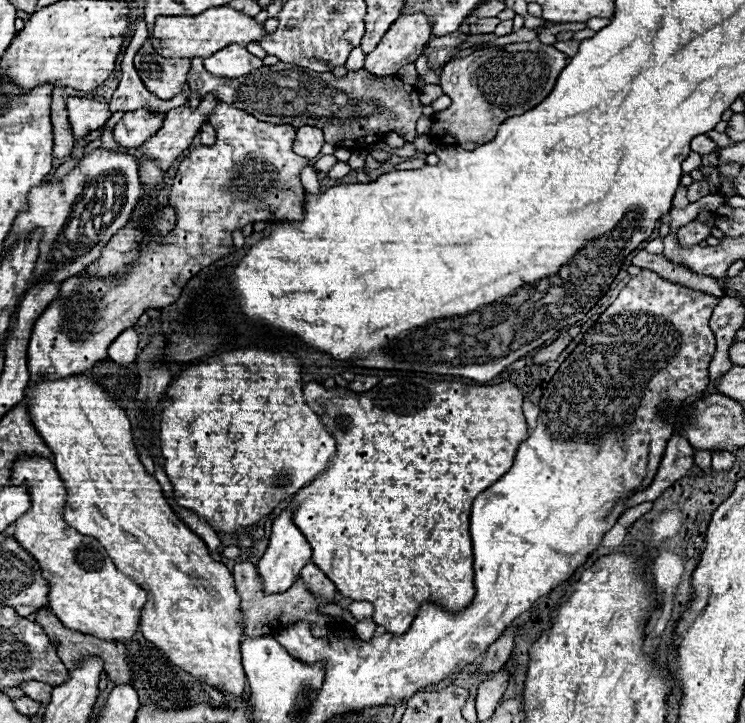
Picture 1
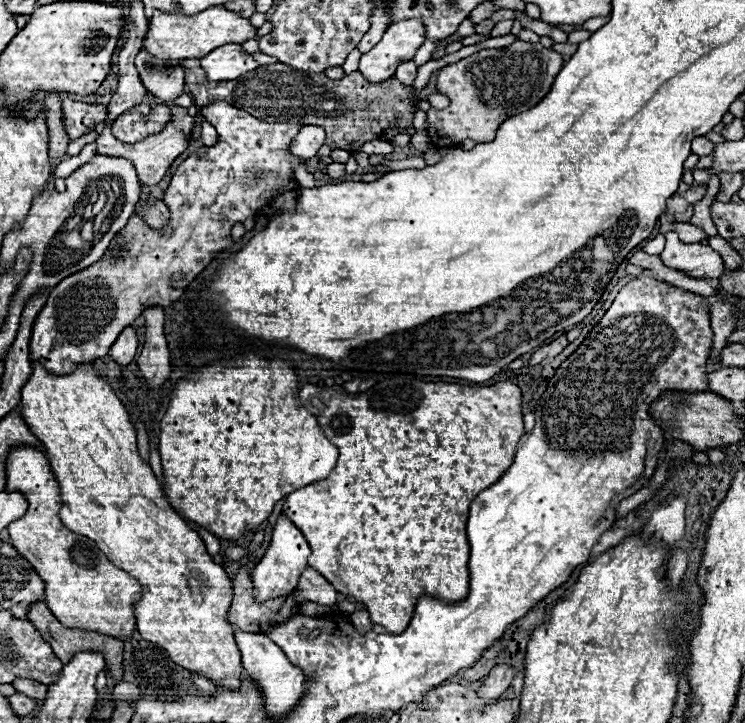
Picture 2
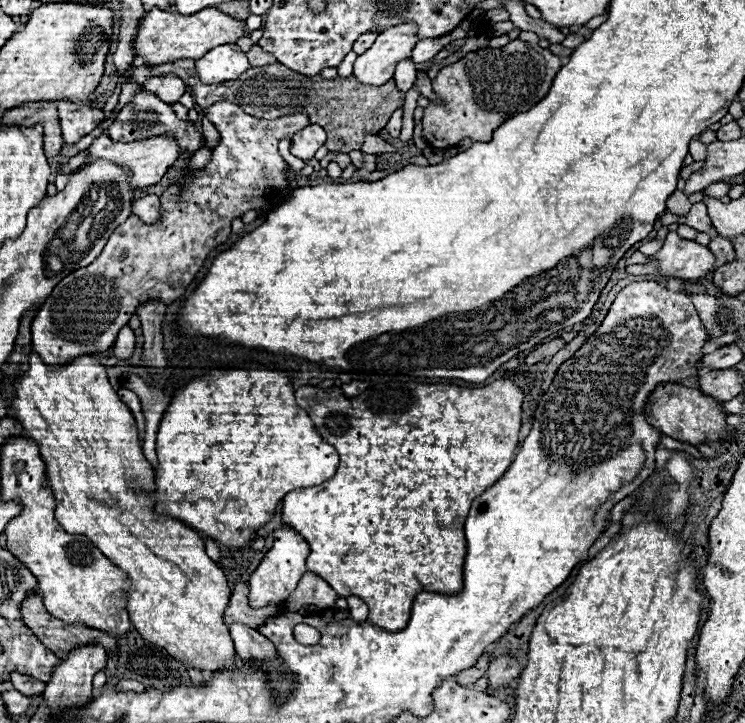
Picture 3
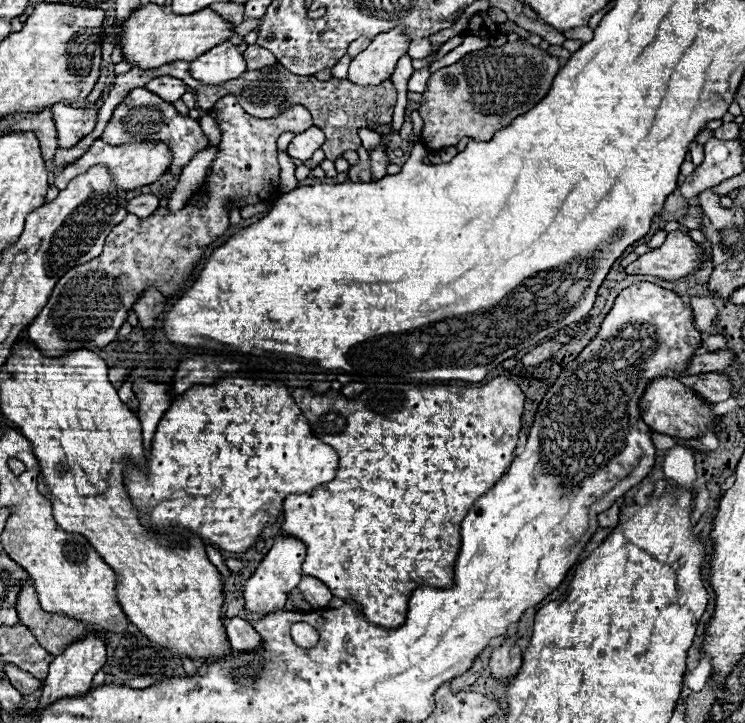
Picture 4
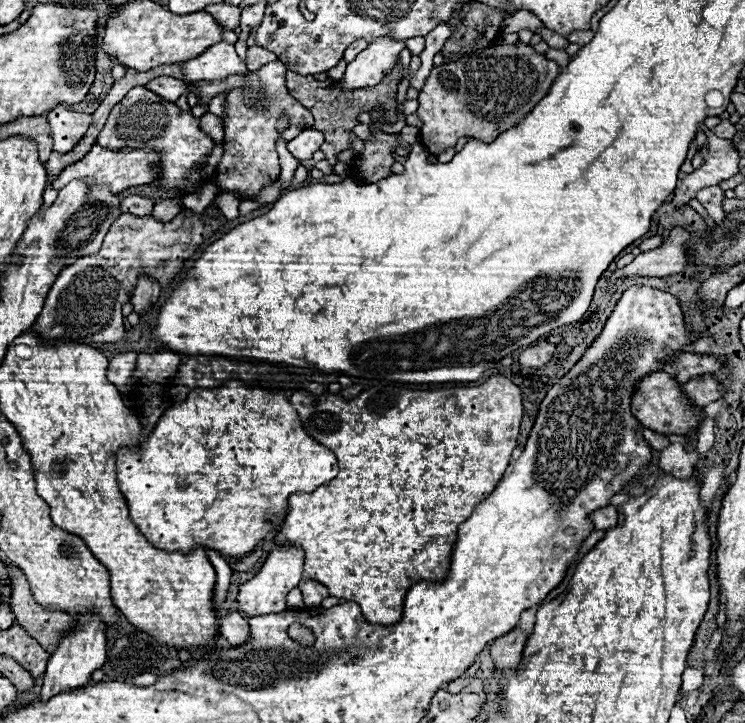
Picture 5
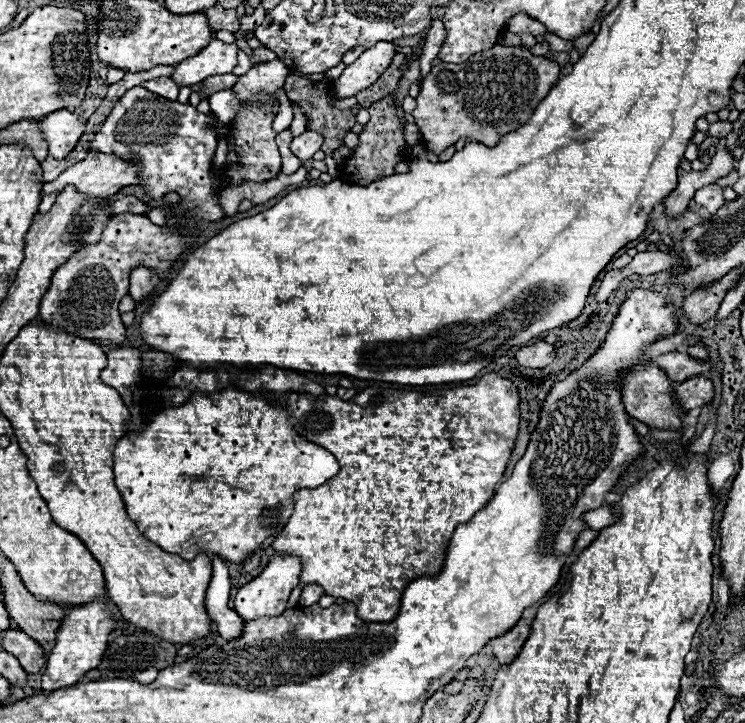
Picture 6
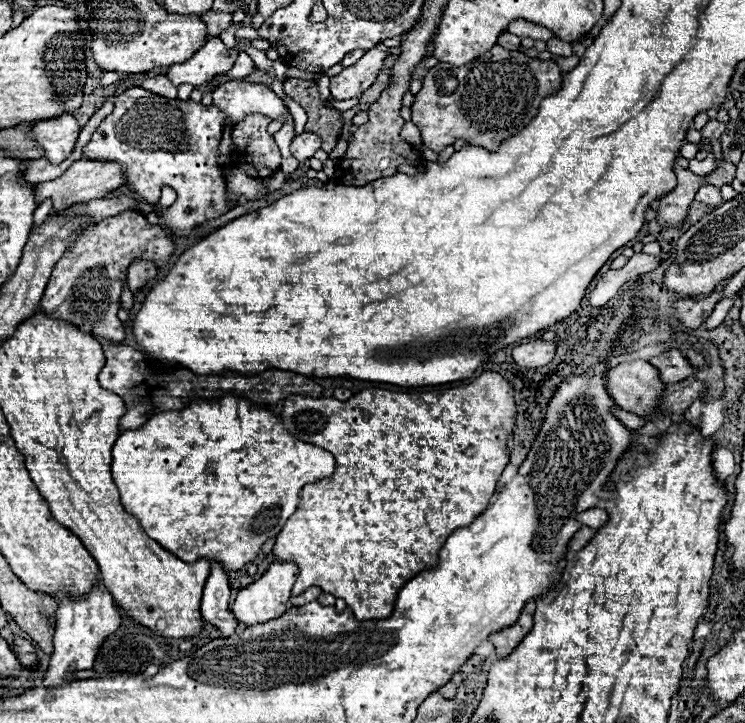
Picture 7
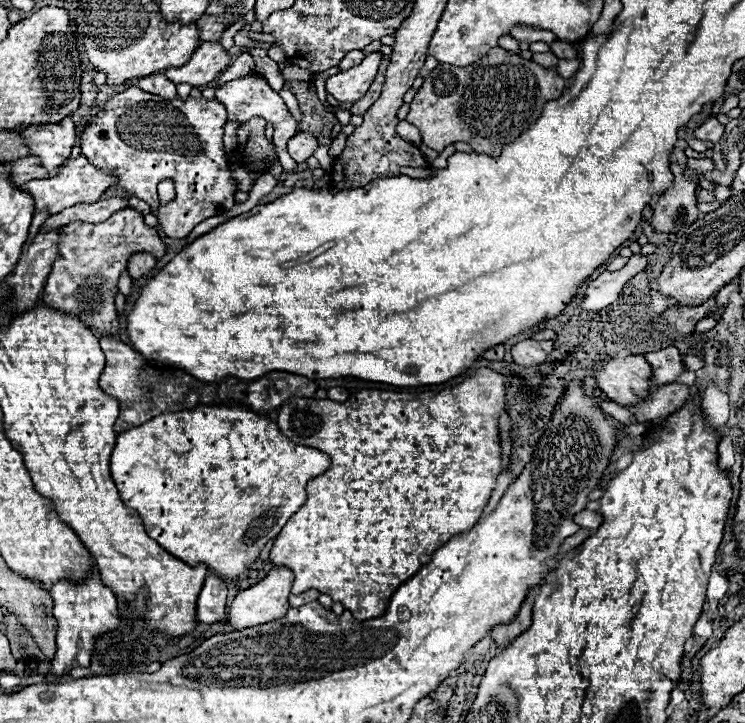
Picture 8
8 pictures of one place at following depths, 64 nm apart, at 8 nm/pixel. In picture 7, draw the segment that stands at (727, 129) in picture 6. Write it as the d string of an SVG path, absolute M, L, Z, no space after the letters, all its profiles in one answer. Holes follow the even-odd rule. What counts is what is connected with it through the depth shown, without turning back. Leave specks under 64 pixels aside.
M710 120L700 132L704 138L720 138L726 130L726 124L724 122L718 122L718 120Z

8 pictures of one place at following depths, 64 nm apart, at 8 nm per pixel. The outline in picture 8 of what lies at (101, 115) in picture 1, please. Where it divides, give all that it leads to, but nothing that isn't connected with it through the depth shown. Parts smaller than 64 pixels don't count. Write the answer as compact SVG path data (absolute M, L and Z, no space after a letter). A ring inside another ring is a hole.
M70 116L56 124L28 126L22 130L32 156L38 156L44 162L44 168L58 168L72 152L76 144L76 124Z

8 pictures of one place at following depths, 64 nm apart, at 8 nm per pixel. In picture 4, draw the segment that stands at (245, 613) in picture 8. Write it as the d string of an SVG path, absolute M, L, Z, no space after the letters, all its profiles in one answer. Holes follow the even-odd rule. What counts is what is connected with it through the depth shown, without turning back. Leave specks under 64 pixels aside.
M278 534L274 538L274 546L266 554L266 558L260 562L260 566L254 570L254 574L248 578L244 586L244 600L246 608L252 612L278 612L284 610L288 594L298 586L302 578L302 564L306 558L306 544L302 540L296 540L294 536Z

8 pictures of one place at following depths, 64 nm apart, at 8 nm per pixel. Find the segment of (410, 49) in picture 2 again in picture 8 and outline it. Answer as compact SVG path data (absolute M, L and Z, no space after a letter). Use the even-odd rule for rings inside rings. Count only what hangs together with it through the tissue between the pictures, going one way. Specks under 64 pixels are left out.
M370 52L360 64L336 76L330 76L326 80L328 94L334 96L338 102L358 102L374 82L380 58L382 58L380 52Z

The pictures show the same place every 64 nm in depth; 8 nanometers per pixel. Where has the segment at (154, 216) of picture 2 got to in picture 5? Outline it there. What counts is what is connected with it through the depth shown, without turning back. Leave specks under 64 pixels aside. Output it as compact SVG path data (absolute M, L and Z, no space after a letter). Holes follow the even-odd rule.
M128 196L122 200L122 212L130 212L136 216L146 216L152 214L154 208L154 200L148 196Z

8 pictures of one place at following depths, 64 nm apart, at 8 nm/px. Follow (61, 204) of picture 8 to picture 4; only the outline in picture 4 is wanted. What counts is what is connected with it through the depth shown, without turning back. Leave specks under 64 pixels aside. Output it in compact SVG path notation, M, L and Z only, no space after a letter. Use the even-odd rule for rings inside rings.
M98 138L92 148L86 150L86 154L72 166L66 166L58 178L56 178L56 188L62 190L66 188L66 184L86 172L86 168L94 166L94 164L106 164L110 168L110 174L114 178L114 182L124 188L124 190L134 190L134 188L140 188L140 186L148 186L148 184L154 184L168 168L170 168L170 162L172 162L172 152L170 152L170 146L166 146L164 142L140 142L140 144L120 144L120 146L112 146L112 144L106 144L102 138Z

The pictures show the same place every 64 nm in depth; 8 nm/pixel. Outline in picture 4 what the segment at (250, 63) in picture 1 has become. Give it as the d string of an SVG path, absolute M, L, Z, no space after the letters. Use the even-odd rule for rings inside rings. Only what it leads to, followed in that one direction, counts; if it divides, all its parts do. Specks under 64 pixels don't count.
M224 42L190 64L190 74L202 84L222 84L246 72L246 60L232 42Z

